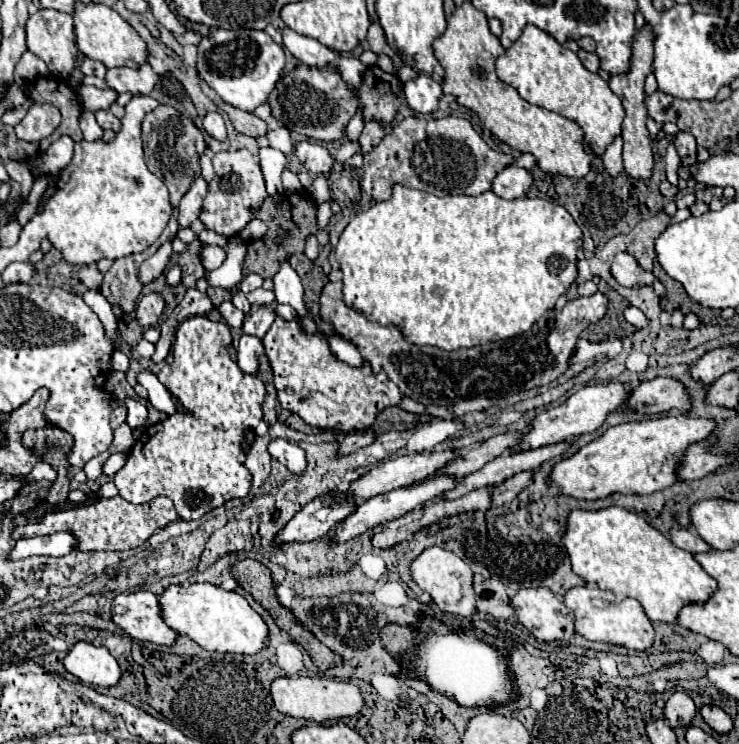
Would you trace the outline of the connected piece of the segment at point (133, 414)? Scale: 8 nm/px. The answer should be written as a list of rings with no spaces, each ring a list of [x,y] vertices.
[[[122,399],[122,401],[118,401],[118,405],[122,405],[122,407],[128,409],[126,423],[130,425],[132,431],[144,427],[146,417],[148,417],[148,411],[146,411],[146,405],[144,405],[142,401],[136,401],[136,399]]]

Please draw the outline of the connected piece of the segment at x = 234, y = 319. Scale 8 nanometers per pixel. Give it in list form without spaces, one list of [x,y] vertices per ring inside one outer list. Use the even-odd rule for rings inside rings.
[[[224,301],[220,307],[218,307],[218,311],[221,316],[224,317],[224,321],[230,325],[232,328],[238,329],[238,327],[242,327],[242,321],[244,321],[244,313],[240,313],[234,305],[232,305],[232,301]]]

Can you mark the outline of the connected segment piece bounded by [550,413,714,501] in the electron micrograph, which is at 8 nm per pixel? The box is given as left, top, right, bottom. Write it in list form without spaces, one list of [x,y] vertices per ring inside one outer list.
[[[684,413],[674,417],[652,417],[610,427],[600,437],[580,447],[574,455],[558,461],[550,471],[550,485],[560,489],[560,495],[578,501],[594,501],[612,493],[646,495],[670,487],[676,479],[676,465],[684,449],[706,439],[714,429],[710,419],[694,419]]]

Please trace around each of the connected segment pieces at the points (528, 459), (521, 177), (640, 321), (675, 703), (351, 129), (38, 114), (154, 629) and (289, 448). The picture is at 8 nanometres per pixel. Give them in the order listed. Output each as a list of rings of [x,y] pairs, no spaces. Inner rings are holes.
[[[568,441],[556,443],[556,445],[546,445],[544,449],[530,449],[528,453],[512,453],[512,457],[504,457],[504,453],[490,463],[486,463],[482,469],[466,475],[456,483],[454,489],[438,495],[438,499],[458,499],[474,489],[498,485],[500,481],[506,481],[508,477],[520,473],[520,471],[530,471],[538,469],[544,461],[550,461],[554,457],[560,457],[568,449]]]
[[[508,165],[494,177],[492,193],[496,193],[502,199],[516,199],[524,197],[530,185],[532,185],[532,175],[528,169]]]
[[[628,307],[626,311],[624,311],[624,315],[626,315],[626,319],[636,327],[636,329],[644,329],[644,327],[648,327],[648,319],[644,317],[644,313],[638,309],[638,307]]]
[[[676,691],[666,701],[666,707],[664,707],[664,715],[672,727],[688,727],[690,721],[694,719],[694,713],[696,713],[694,701],[684,691]]]
[[[356,113],[356,115],[350,119],[348,127],[346,127],[346,135],[348,135],[348,139],[350,139],[350,141],[356,141],[356,139],[360,137],[362,129],[364,129],[364,119],[362,119],[362,113]]]
[[[50,103],[32,105],[24,119],[14,127],[18,139],[40,141],[60,125],[60,111]]]
[[[150,591],[116,595],[112,601],[112,621],[136,641],[172,647],[178,637],[162,619],[158,597]]]
[[[276,439],[270,441],[268,451],[272,457],[276,457],[282,465],[286,465],[286,469],[292,475],[302,475],[306,469],[306,453],[302,447],[298,447],[292,441],[284,441],[284,439]]]

